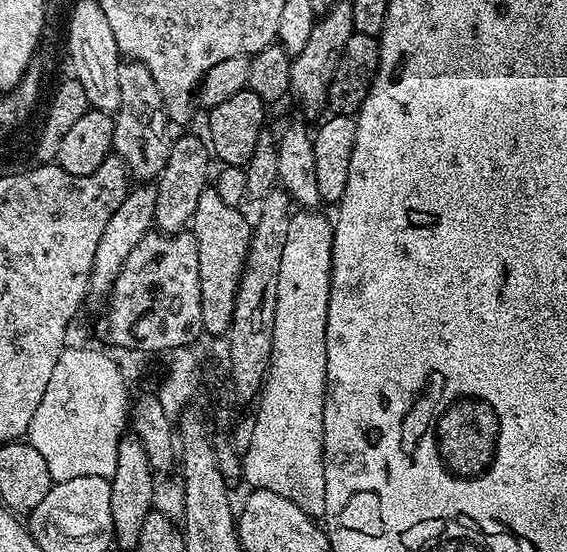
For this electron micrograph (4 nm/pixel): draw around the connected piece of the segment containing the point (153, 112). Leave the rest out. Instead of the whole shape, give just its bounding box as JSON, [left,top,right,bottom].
[112,60,171,183]

